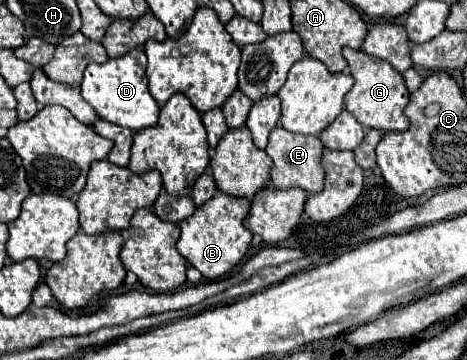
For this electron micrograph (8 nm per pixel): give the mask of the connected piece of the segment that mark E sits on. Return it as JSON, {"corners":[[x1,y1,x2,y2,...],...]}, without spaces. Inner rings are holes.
{"corners":[[280,125,272,129,270,133,270,141,266,147,268,157,274,161,272,169,270,169,270,181,276,189,292,189,292,187,300,187,308,193,320,193,324,189,324,167,322,167,322,151,324,145,318,137,310,137,310,135,294,135,286,129,282,129]]}

